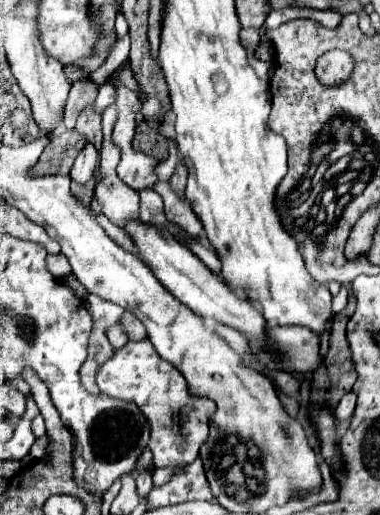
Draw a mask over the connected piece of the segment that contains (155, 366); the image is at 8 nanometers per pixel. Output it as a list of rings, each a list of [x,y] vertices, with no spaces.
[[[128,341],[122,349],[116,349],[114,357],[100,367],[96,385],[110,397],[136,403],[144,413],[152,427],[148,449],[154,453],[156,467],[184,467],[198,457],[198,449],[208,437],[208,419],[214,413],[214,403],[192,397],[188,393],[186,379],[172,363],[158,357],[150,341]]]

